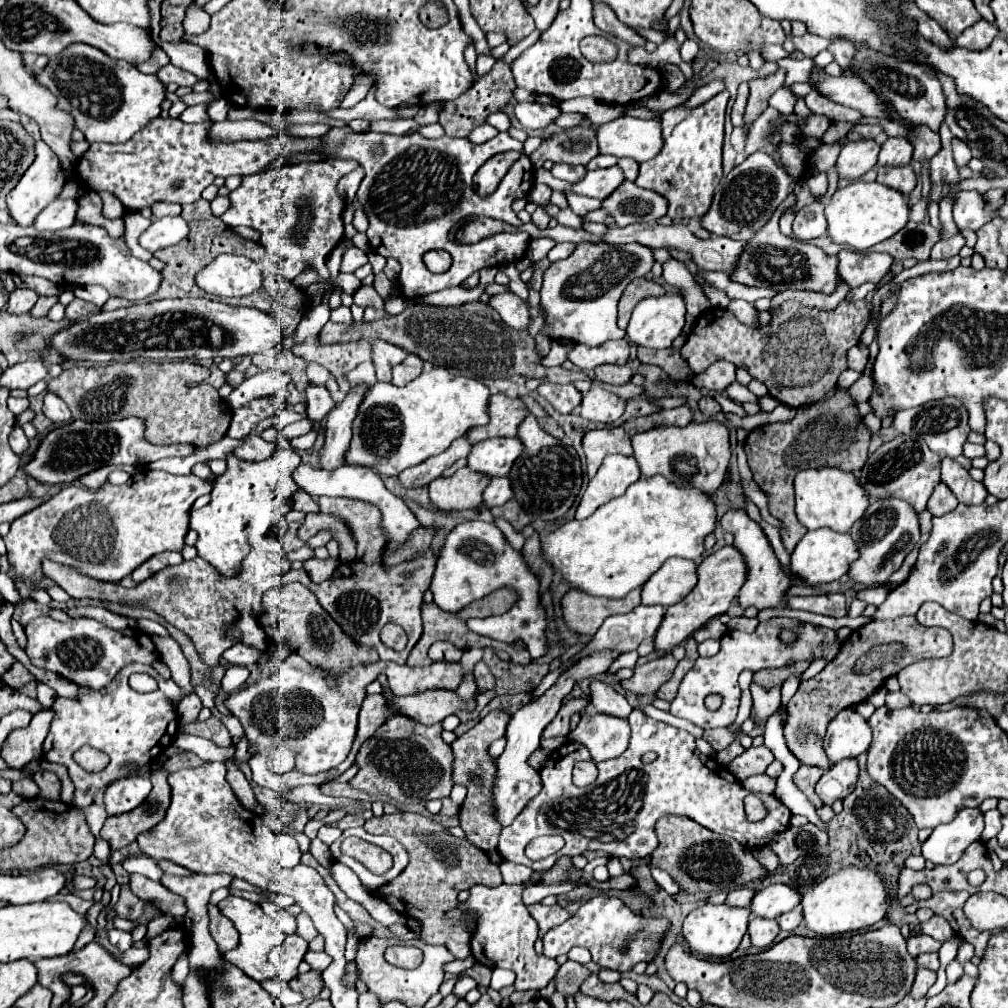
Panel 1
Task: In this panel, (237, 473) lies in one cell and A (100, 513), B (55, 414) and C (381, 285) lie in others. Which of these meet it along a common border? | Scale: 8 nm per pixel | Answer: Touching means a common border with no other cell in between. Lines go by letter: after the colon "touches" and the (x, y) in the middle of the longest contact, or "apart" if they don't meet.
A: touches (189, 519)
B: apart
C: apart

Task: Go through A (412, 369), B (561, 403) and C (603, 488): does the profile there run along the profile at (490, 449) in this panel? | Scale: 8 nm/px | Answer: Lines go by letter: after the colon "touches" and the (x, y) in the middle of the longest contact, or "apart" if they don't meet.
A: apart
B: apart
C: apart

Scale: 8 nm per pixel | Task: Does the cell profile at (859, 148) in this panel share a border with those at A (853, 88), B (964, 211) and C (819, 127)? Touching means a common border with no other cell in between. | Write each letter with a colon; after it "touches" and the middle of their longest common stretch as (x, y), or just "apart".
A: apart
B: apart
C: apart

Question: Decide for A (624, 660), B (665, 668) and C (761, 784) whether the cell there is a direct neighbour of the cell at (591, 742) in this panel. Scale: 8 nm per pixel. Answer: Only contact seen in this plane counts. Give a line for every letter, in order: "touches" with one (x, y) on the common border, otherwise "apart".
A: apart
B: apart
C: apart

